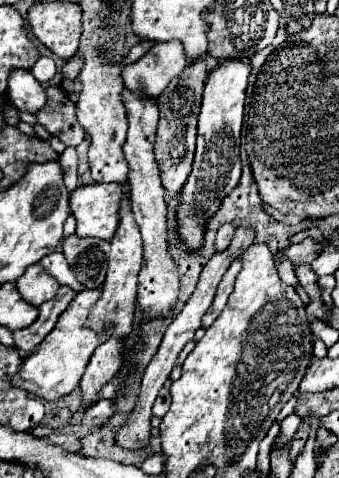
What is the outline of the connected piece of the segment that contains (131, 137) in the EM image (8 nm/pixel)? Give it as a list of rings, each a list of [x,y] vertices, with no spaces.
[[[124,89],[122,101],[128,115],[128,139],[124,143],[124,153],[130,165],[128,173],[128,189],[130,189],[130,203],[136,217],[136,223],[142,231],[142,245],[144,245],[144,259],[142,269],[138,275],[138,305],[142,315],[156,317],[164,315],[174,309],[178,299],[178,273],[176,265],[168,253],[168,239],[166,239],[166,201],[164,201],[164,187],[160,181],[158,165],[154,159],[154,139],[158,127],[158,105],[156,99],[140,101],[134,93]]]

